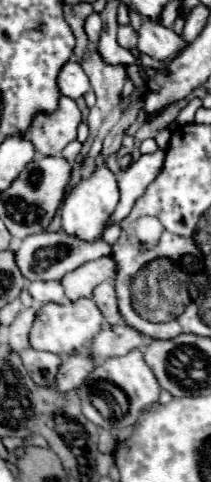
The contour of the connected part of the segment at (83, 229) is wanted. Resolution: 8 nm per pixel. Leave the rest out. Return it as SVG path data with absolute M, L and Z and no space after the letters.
M98 164L98 168L80 180L76 188L70 190L70 194L62 202L62 228L66 234L76 236L84 242L102 240L102 234L114 214L114 208L118 204L118 184L116 176L106 168L106 164Z

